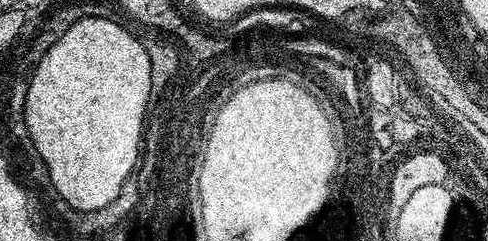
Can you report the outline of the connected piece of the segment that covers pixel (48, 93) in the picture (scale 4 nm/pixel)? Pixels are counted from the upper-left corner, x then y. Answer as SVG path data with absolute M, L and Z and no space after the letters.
M83 18L79 22L73 22L68 26L69 30L62 33L57 37L56 43L53 44L45 52L42 56L42 60L39 62L37 66L31 71L30 77L28 79L28 95L25 100L25 114L24 120L26 124L26 128L28 129L28 135L31 138L31 147L33 150L38 151L41 154L42 160L45 162L45 166L49 172L49 179L52 181L53 188L55 188L58 192L59 196L62 196L63 200L66 200L67 204L70 204L75 209L80 210L96 210L100 208L104 208L106 204L109 204L110 201L114 200L116 196L120 192L122 192L123 185L126 184L127 178L124 174L128 174L128 166L132 166L132 154L136 154L136 130L140 130L140 110L144 112L148 112L148 105L144 102L144 94L148 94L148 58L144 58L144 44L141 42L132 42L132 39L136 34L132 35L132 37L128 38L131 32L133 31L123 31L120 27L119 21L112 21L110 19L100 19L100 18Z

